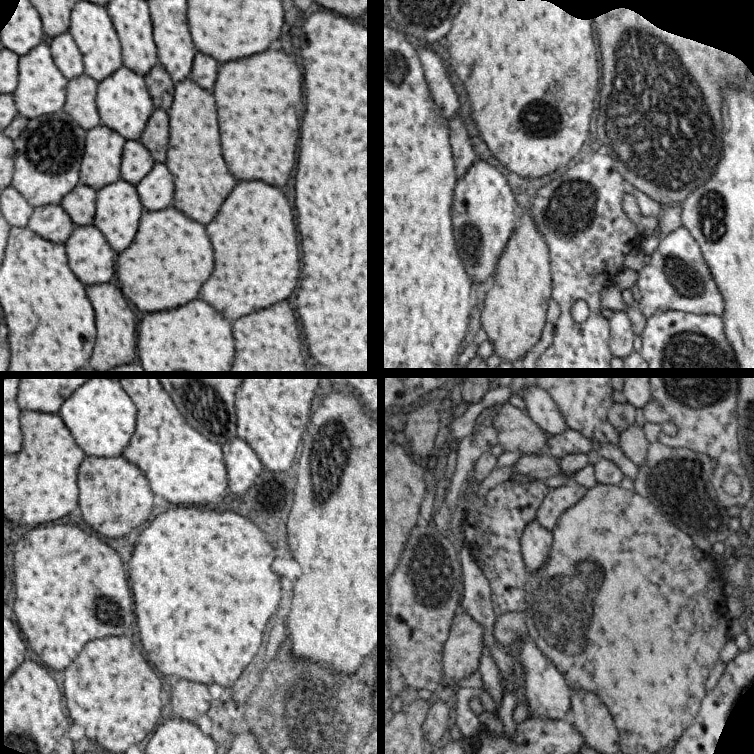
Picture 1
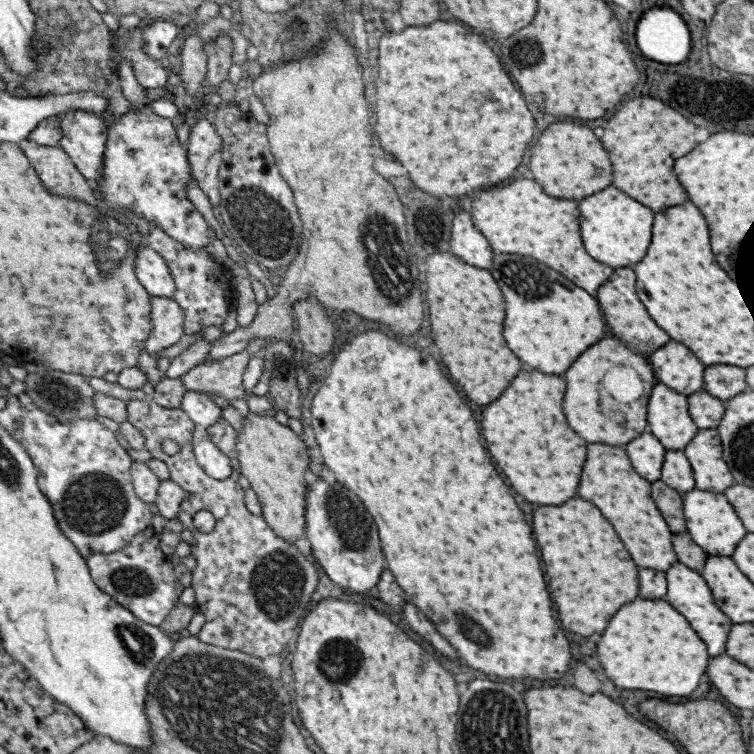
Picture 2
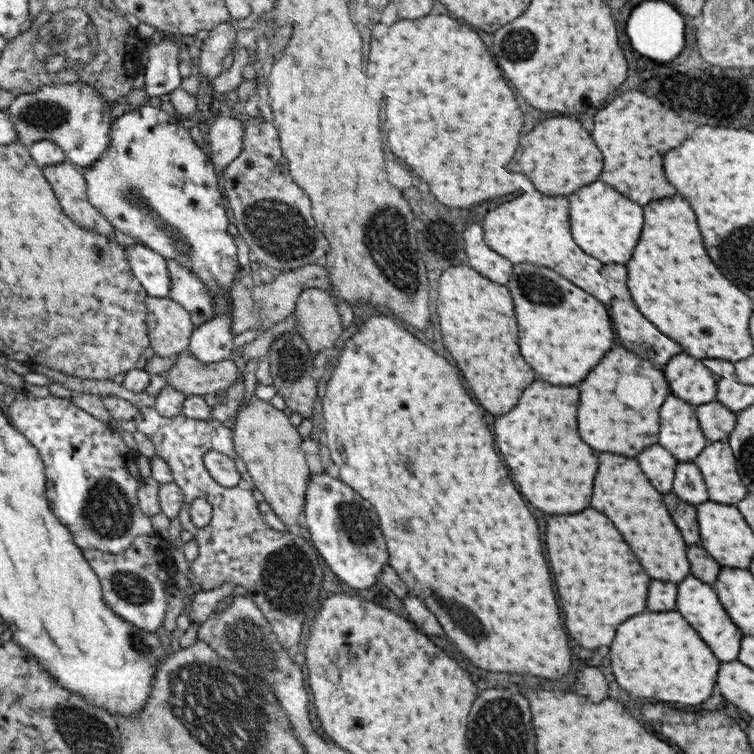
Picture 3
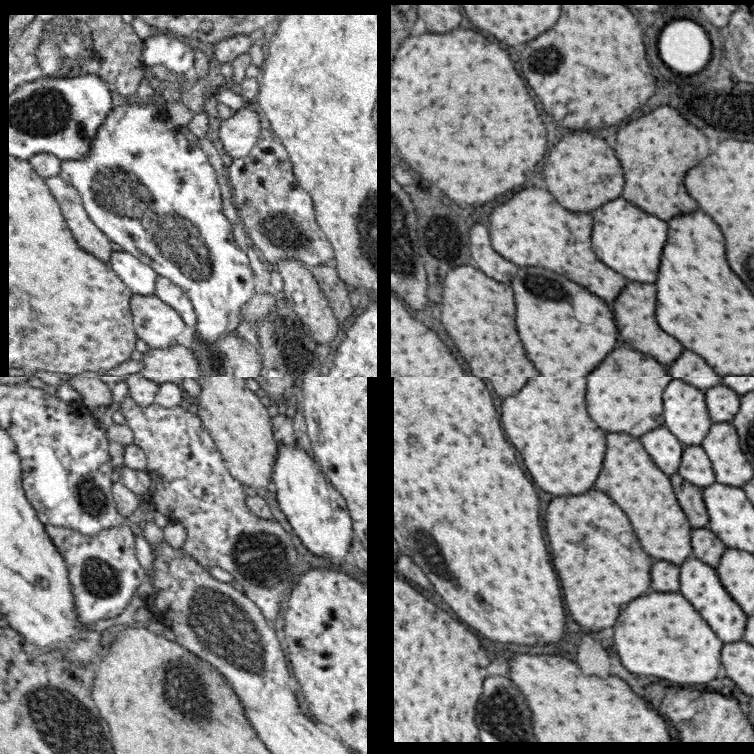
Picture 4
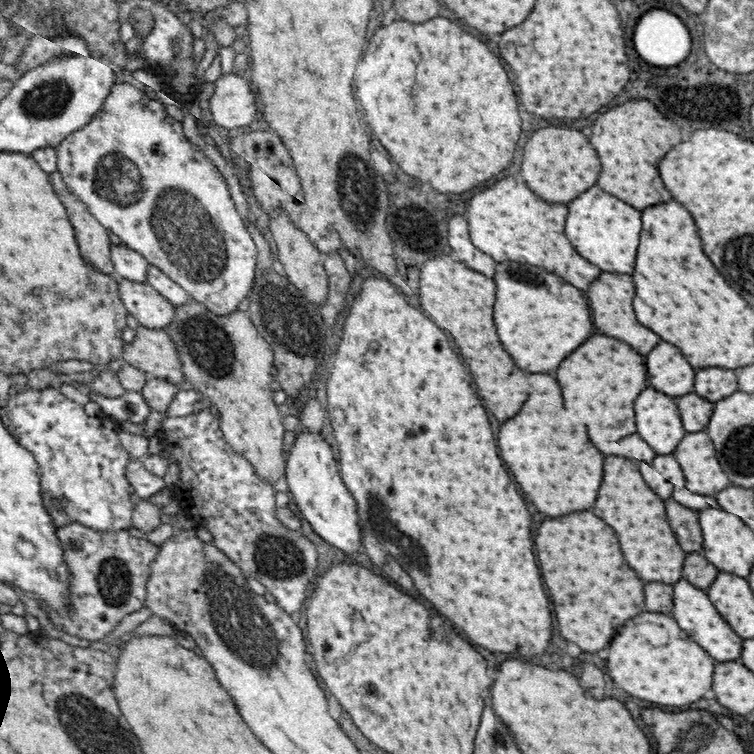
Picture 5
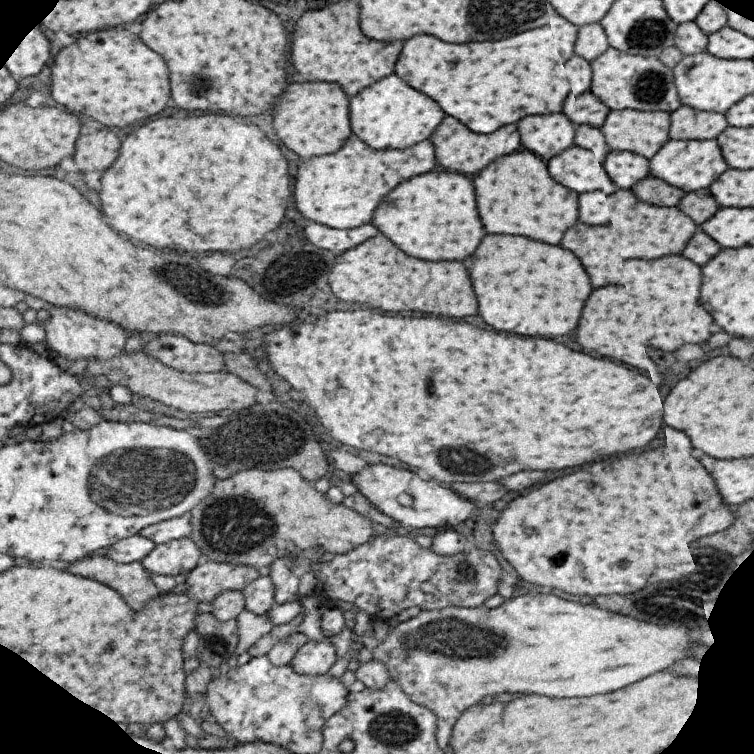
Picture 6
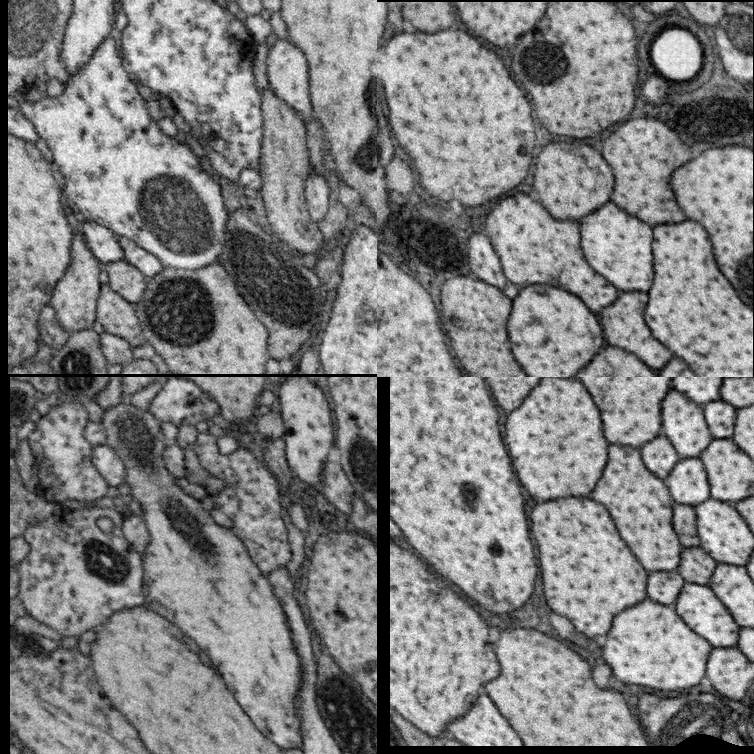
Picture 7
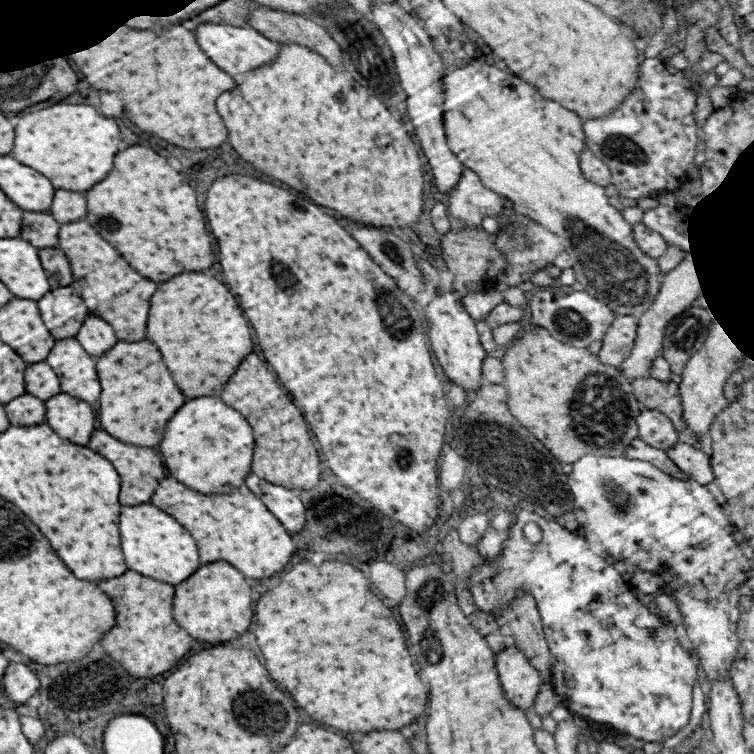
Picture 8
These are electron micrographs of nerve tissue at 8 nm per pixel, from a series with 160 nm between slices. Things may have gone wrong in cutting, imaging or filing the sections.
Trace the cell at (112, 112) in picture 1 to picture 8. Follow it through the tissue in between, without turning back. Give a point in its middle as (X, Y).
(17, 264)

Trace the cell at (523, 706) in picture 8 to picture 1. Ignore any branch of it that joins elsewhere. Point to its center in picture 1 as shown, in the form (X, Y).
(460, 655)

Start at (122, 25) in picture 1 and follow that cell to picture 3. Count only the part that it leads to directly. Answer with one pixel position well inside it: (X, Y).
(742, 599)

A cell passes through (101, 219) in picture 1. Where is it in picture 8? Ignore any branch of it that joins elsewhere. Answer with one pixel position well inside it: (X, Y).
(78, 376)

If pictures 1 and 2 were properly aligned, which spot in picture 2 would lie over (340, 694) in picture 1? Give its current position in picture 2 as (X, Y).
(281, 74)

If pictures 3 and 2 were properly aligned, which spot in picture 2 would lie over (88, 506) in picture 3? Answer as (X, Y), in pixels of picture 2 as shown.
(77, 498)

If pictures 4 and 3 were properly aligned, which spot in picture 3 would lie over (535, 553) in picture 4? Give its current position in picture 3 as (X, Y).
(530, 574)

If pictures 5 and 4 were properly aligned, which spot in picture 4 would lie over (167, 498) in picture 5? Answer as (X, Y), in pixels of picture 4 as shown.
(144, 489)

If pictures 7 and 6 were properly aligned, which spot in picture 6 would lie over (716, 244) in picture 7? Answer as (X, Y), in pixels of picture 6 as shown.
(447, 30)

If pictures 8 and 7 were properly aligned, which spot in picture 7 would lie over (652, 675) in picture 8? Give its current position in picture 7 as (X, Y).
(162, 34)

